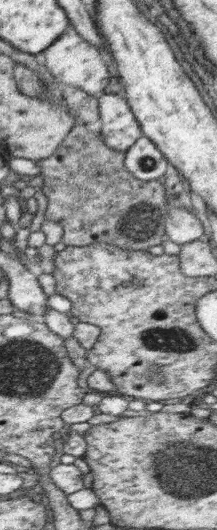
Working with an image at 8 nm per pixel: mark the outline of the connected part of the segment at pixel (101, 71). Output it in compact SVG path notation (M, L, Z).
M73 27L60 35L50 47L42 52L45 68L52 73L59 88L66 86L78 87L93 96L101 96L109 83L108 61L102 50L85 41Z

